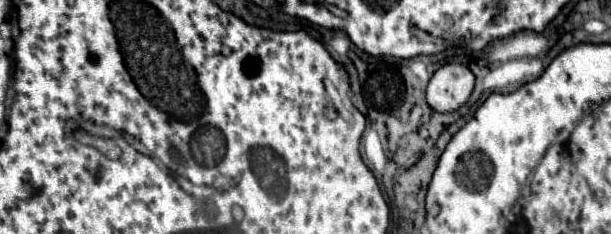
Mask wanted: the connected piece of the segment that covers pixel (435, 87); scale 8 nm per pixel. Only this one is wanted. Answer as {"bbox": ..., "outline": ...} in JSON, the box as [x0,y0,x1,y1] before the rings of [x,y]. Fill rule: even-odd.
{"bbox":[427,64,475,112],"outline":[[[461,64],[441,66],[427,86],[427,104],[435,112],[455,112],[461,108],[473,92],[475,76]]]}

